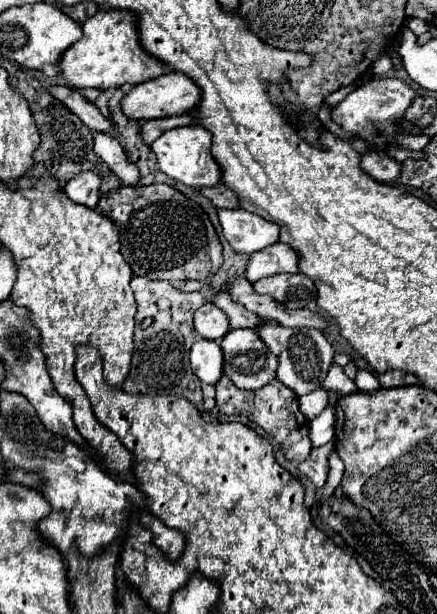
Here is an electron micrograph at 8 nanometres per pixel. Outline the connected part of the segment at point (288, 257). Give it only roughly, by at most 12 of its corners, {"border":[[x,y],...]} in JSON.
{"border":[[276,242],[250,256],[246,276],[300,272],[292,246]]}

